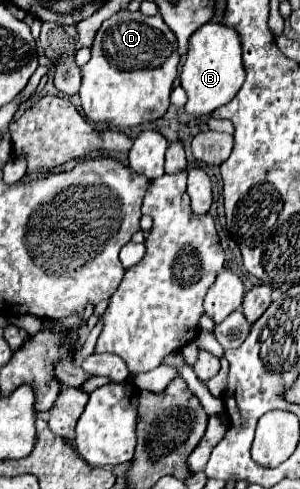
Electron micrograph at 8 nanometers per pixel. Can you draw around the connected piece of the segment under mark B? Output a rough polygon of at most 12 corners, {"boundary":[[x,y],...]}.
{"boundary":[[201,25],[179,79],[205,117],[245,81],[239,33]]}

